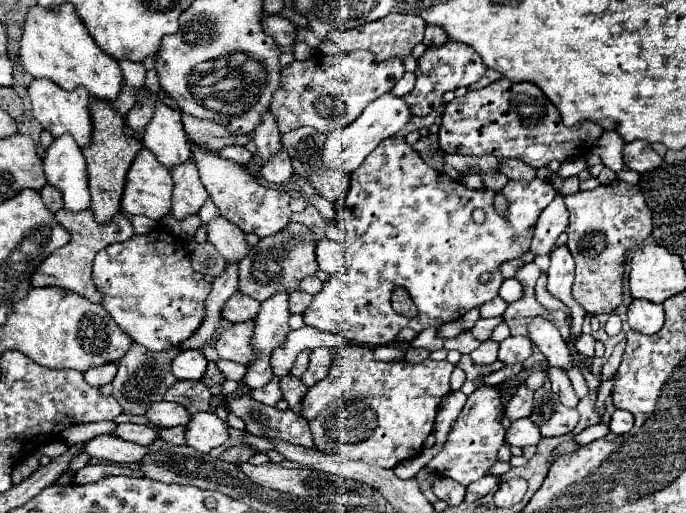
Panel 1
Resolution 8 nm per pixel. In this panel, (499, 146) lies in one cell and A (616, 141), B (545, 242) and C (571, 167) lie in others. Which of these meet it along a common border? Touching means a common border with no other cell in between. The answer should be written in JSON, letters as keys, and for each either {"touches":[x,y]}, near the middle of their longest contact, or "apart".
{"A":{"touches":[595,141]},"B":"apart","C":{"touches":[572,158]}}

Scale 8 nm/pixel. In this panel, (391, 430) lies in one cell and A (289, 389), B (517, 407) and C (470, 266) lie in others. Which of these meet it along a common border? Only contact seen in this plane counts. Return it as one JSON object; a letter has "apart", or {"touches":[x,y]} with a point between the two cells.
{"A":{"touches":[301,400]},"B":"apart","C":{"touches":[361,344]}}

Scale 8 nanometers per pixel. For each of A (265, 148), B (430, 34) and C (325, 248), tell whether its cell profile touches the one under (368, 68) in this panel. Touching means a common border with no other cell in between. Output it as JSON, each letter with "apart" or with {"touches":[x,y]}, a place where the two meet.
{"A":{"touches":[276,121]},"B":"apart","C":"apart"}

